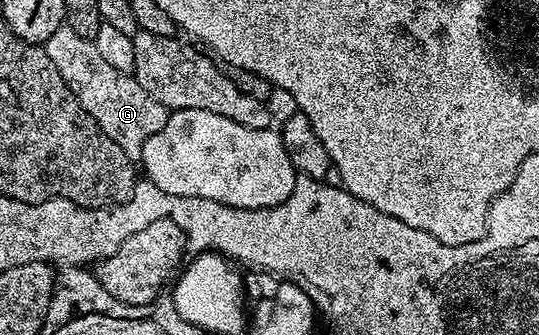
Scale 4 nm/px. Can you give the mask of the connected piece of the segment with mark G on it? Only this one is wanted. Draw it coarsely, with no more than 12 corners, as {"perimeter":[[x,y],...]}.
{"perimeter":[[64,26],[45,47],[99,129],[142,161],[169,109],[94,40]]}

